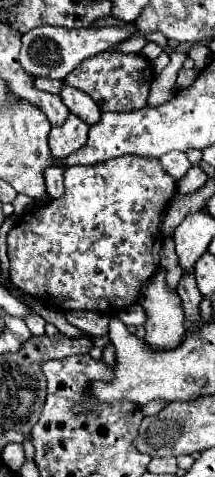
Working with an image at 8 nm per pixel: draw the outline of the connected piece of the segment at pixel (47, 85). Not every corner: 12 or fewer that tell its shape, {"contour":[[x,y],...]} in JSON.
{"contour":[[35,78],[39,90],[51,94],[59,94],[63,88],[61,80],[43,80]]}

